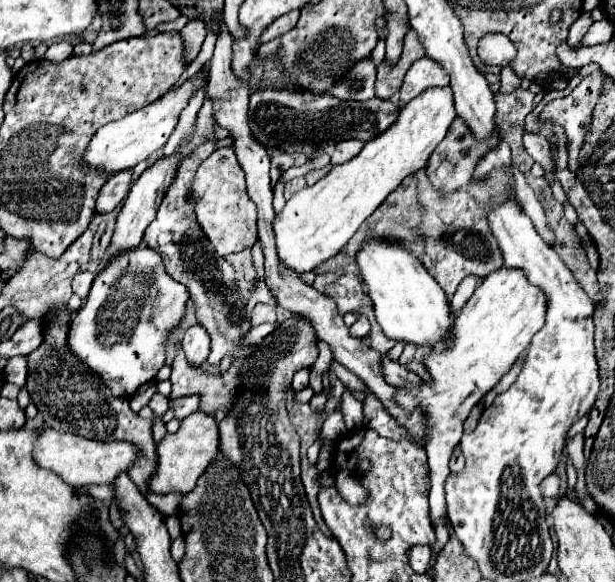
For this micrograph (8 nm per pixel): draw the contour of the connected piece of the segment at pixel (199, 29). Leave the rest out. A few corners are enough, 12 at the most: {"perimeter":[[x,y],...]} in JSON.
{"perimeter":[[192,19],[180,31],[188,45],[188,65],[206,37],[204,19]]}

